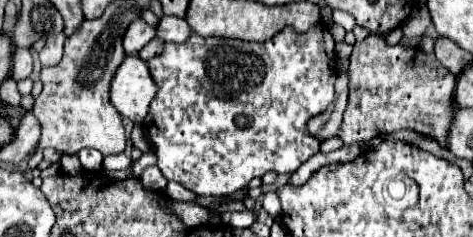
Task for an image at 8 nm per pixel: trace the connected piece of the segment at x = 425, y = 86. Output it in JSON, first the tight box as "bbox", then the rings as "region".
{"bbox":[339,35,457,145],"region":[[[371,35],[363,43],[353,45],[349,65],[349,103],[343,113],[343,123],[339,129],[339,137],[345,145],[365,143],[379,135],[391,135],[399,129],[413,129],[423,135],[431,135],[439,141],[439,145],[447,145],[445,135],[453,119],[453,93],[457,77],[443,67],[435,55],[427,55],[419,49],[405,49],[403,45],[389,47],[381,35]]]}

